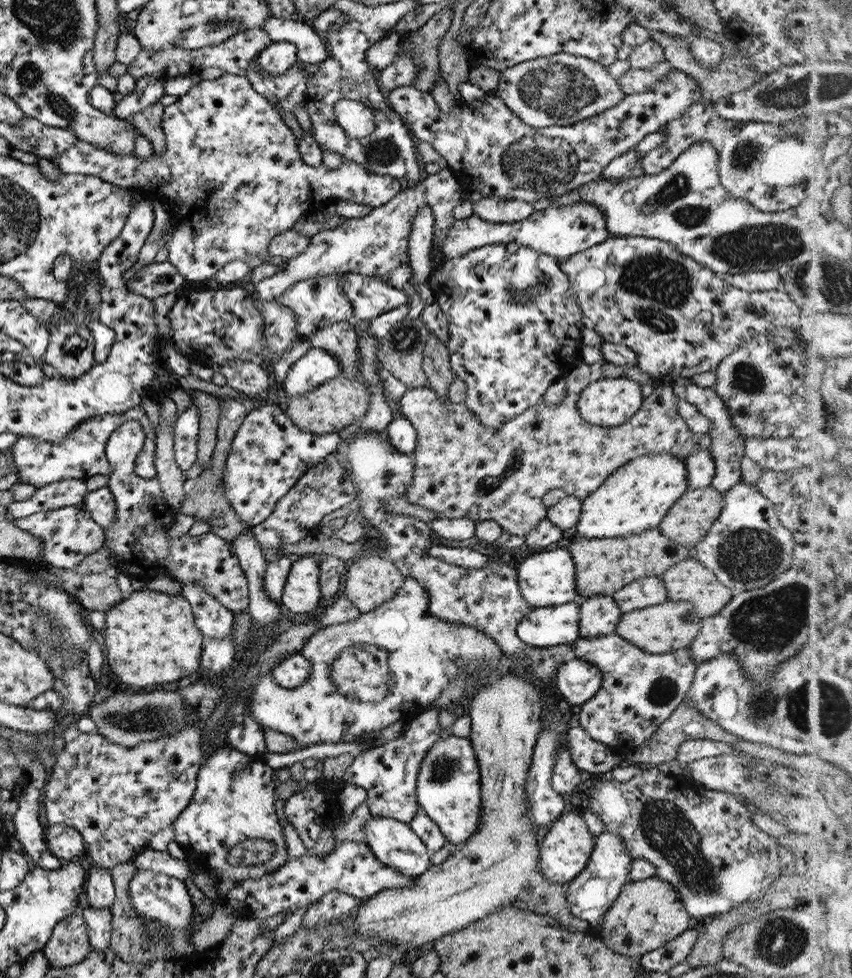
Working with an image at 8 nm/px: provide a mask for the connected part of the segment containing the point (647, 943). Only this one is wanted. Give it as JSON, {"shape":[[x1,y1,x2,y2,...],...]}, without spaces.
{"shape":[[653,876,644,880,629,881,623,885,621,893,610,904,597,929,588,932,614,954,639,958,664,946,692,925,692,920,682,906,677,892,674,892,671,885]]}

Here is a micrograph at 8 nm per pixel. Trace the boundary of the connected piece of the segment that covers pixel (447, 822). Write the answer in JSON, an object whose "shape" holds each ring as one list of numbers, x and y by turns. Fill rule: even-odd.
{"shape":[[450,734,445,739,438,738,422,757,416,775,415,794,420,810,428,816,455,848,463,844,475,831,480,815,480,780,478,764,469,738,457,738]]}

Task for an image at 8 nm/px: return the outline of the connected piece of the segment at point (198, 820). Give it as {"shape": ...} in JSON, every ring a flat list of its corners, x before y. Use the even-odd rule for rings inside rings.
{"shape":[[219,747,202,760,196,776,196,787,177,818,172,822,173,841,184,848,187,856,193,856,197,866,209,872,213,869,225,880,243,882,257,880,275,870,288,860,281,825,273,809,274,786,271,784,274,770,260,764,260,754,248,755,232,747],[260,838,274,846,273,856,265,862,251,866,226,863,227,853,242,840]]}

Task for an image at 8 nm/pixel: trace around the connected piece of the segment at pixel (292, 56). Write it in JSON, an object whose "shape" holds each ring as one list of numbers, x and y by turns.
{"shape":[[270,42,256,56,255,65,269,75,280,75,296,63,296,48,290,42]]}

